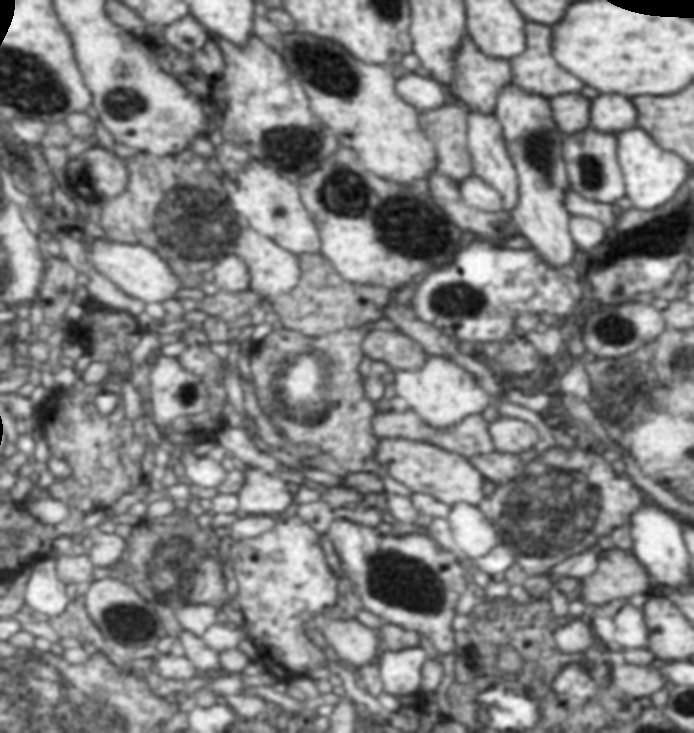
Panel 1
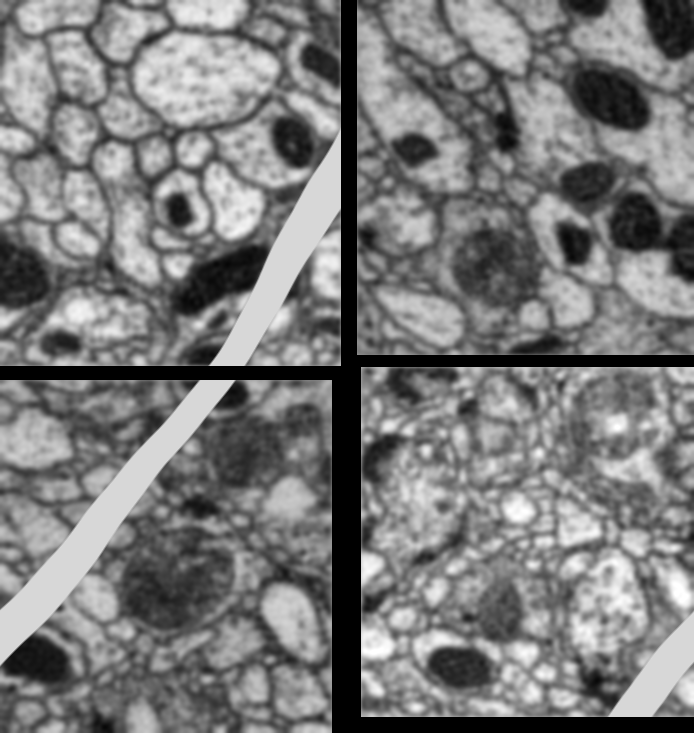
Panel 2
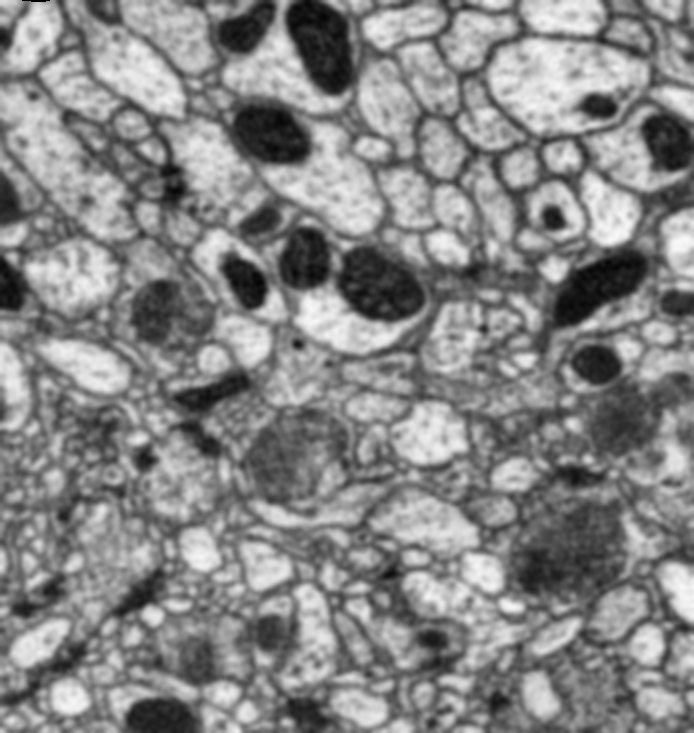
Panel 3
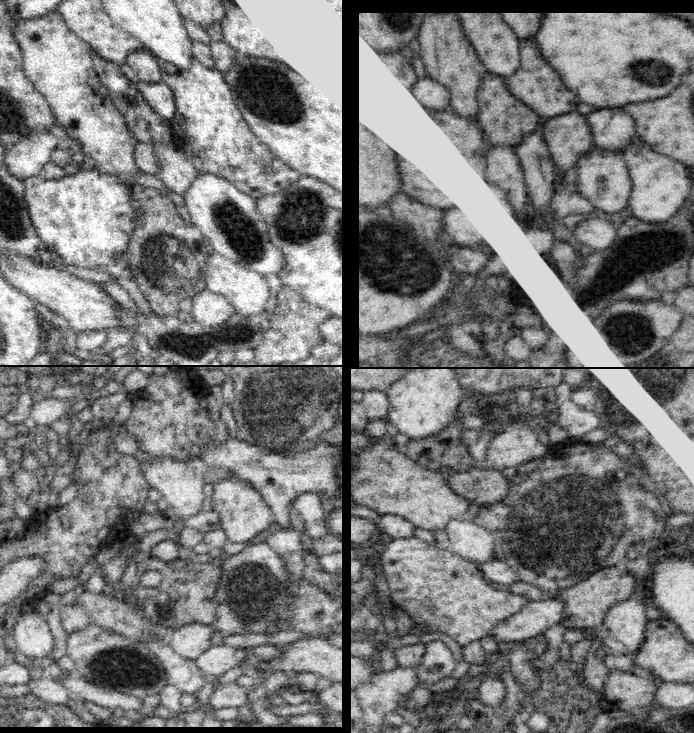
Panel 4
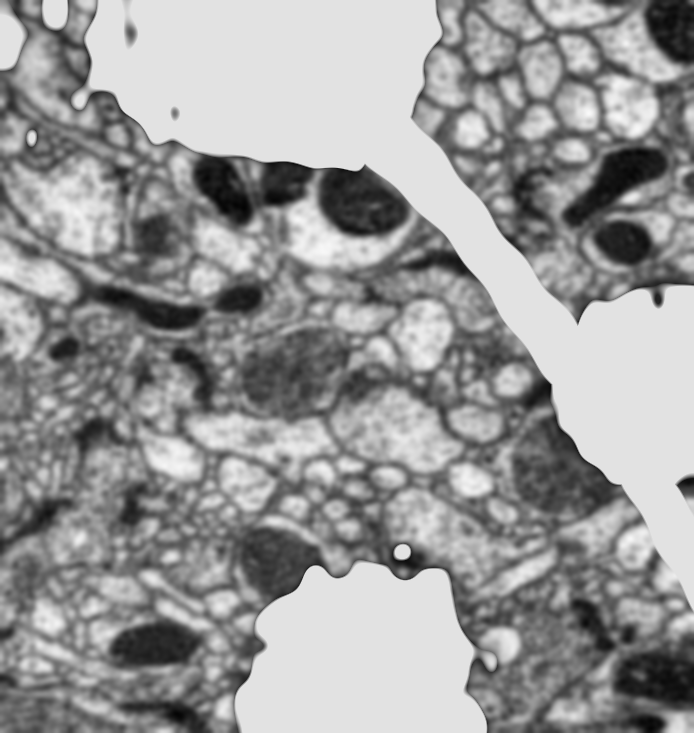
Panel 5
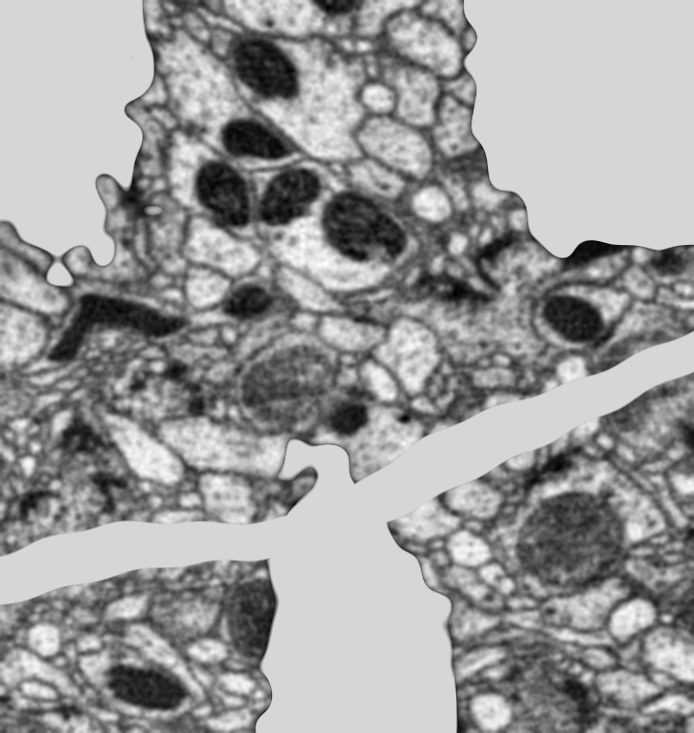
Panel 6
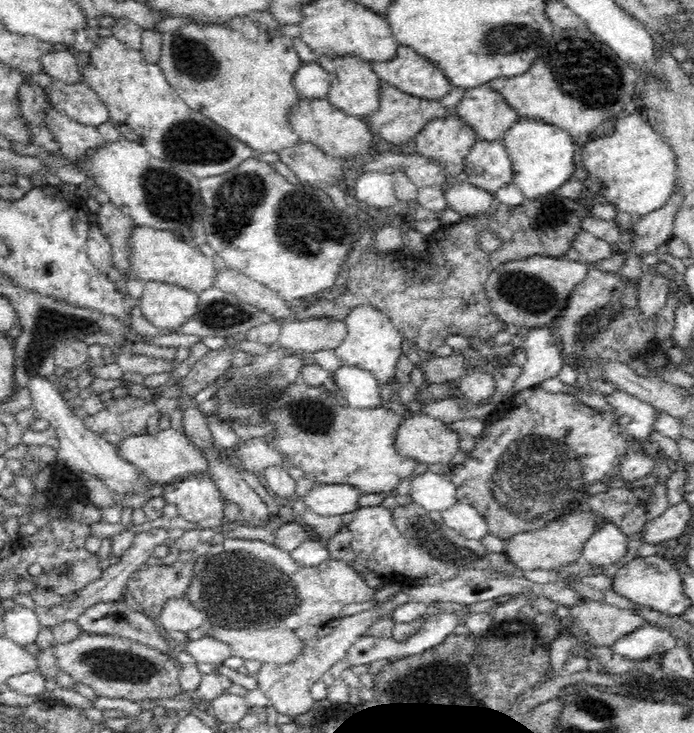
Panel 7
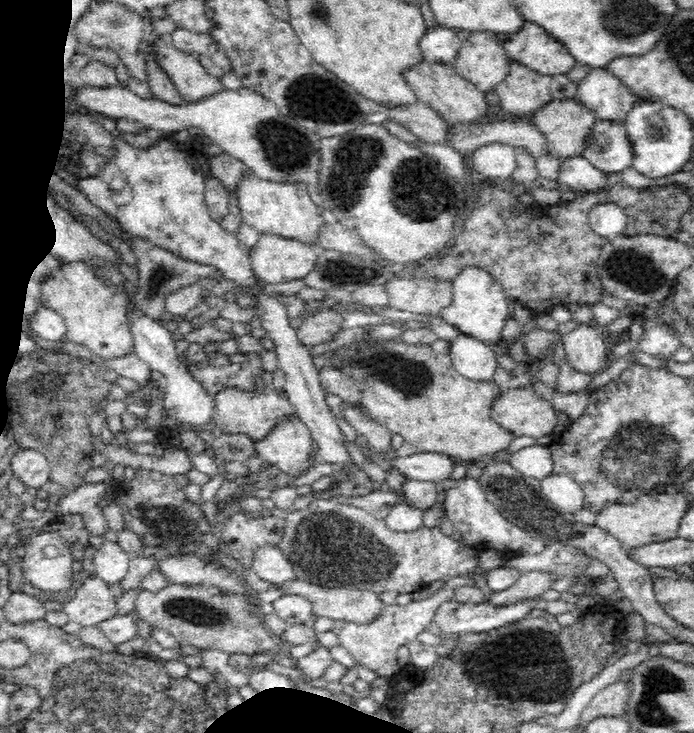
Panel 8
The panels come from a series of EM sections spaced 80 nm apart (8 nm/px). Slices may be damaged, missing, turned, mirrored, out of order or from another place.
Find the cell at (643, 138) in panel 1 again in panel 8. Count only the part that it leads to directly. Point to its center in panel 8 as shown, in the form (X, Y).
(661, 135)

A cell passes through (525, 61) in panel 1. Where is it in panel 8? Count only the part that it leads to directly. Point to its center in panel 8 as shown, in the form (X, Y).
(532, 48)

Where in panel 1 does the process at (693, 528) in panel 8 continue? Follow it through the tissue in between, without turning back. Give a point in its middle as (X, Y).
(630, 625)

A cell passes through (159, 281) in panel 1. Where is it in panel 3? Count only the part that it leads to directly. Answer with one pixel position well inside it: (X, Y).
(94, 367)

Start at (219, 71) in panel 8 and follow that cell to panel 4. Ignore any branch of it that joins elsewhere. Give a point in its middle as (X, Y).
(160, 98)

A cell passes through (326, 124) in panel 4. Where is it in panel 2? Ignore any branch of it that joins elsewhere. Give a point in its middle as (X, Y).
(646, 129)

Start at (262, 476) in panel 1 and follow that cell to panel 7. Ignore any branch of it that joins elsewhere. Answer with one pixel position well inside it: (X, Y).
(197, 498)

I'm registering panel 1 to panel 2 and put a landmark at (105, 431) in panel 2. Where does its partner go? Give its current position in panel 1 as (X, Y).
(512, 380)

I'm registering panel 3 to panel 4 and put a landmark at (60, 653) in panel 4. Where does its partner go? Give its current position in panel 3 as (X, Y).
(95, 709)

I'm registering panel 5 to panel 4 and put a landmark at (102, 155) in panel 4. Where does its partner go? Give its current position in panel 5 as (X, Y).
(82, 138)

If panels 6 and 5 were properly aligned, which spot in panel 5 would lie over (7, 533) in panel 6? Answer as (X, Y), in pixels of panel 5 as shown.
(25, 547)

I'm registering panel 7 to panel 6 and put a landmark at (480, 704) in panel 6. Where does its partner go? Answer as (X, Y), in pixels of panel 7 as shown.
(463, 654)

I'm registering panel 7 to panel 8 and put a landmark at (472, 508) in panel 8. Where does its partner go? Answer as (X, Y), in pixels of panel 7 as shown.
(375, 541)

